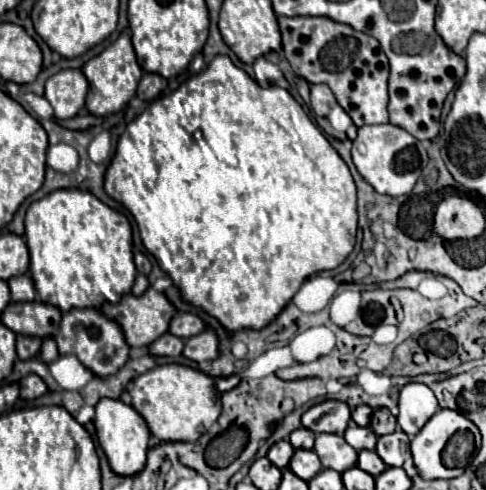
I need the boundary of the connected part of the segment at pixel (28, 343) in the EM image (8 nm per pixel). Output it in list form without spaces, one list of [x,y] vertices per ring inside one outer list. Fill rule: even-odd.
[[[17,335],[17,355],[21,361],[33,359],[41,351],[41,339],[39,337],[27,337],[27,335]]]

